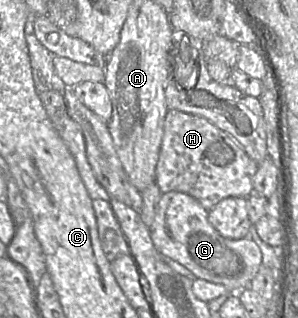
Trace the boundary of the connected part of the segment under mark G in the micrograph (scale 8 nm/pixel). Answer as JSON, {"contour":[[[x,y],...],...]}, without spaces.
{"contour":[[[171,191],[161,195],[150,236],[163,256],[177,261],[196,278],[221,284],[228,291],[250,289],[262,264],[261,250],[253,240],[232,240],[220,235],[209,223],[208,211],[194,197],[183,192]]]}

